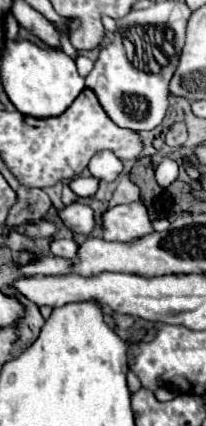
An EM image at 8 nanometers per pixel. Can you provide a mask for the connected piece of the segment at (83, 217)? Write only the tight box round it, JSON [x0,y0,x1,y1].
[59,203,95,235]

